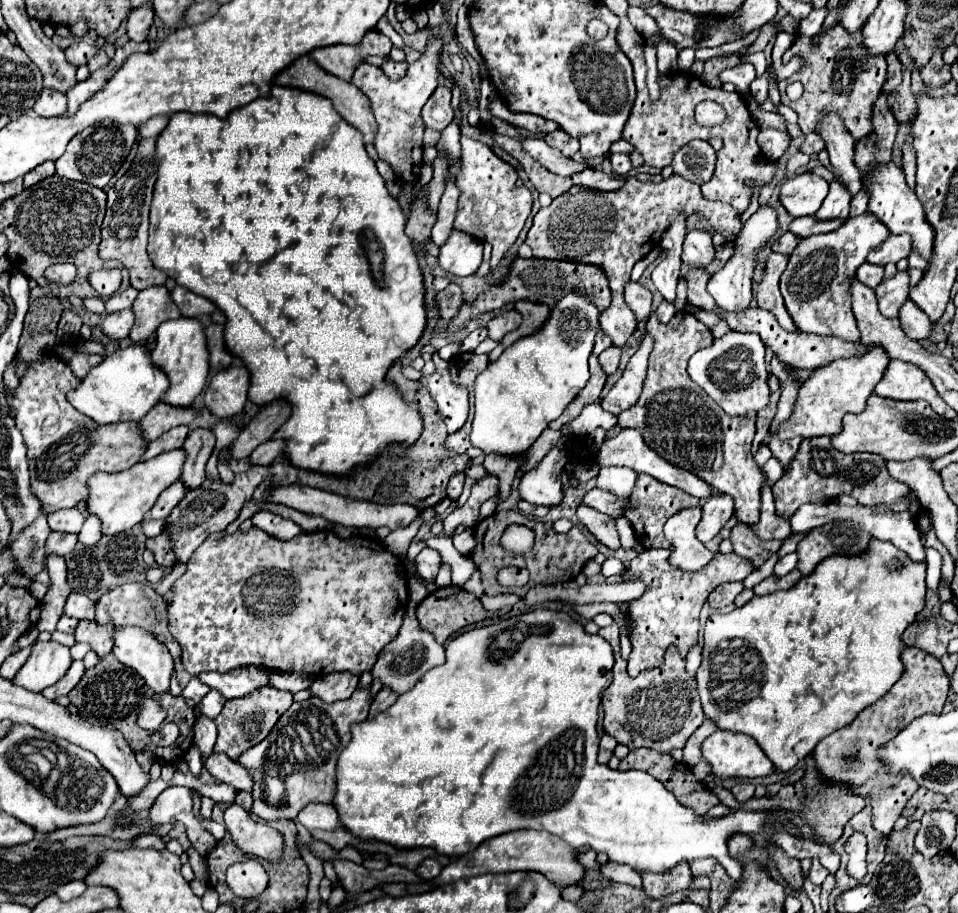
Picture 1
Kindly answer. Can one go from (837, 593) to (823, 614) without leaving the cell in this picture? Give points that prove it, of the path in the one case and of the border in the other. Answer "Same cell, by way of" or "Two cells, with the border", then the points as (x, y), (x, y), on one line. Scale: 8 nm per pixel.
Same cell, by way of (829, 604)

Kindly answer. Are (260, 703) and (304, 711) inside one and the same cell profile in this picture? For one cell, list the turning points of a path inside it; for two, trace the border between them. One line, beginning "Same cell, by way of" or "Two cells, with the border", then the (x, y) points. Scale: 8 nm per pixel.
Two cells, with the border (238, 761), (238, 758), (244, 752), (264, 741), (264, 738), (275, 727), (280, 716), (292, 706), (293, 702)

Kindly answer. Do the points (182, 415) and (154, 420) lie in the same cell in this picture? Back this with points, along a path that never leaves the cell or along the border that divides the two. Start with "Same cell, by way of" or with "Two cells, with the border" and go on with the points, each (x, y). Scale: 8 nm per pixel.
Same cell, by way of (168, 420)

